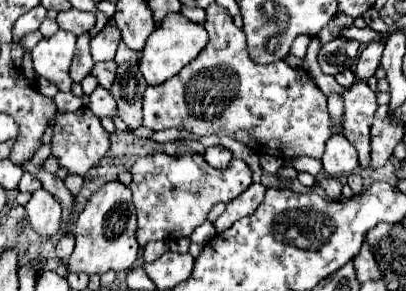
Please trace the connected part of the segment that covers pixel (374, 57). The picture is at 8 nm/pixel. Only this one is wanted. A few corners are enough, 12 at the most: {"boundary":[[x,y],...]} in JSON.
{"boundary":[[383,42],[361,52],[355,78],[371,78],[381,64]]}

